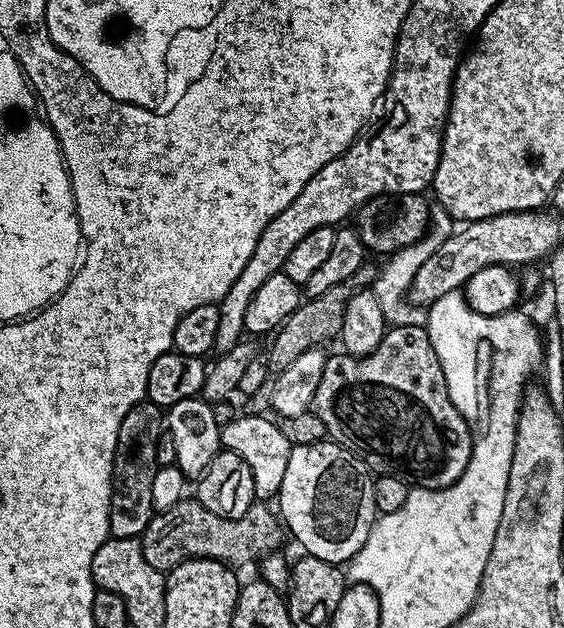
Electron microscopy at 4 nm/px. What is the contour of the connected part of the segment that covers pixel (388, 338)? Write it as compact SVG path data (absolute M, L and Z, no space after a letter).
M388 326L381 337L381 345L368 355L346 353L327 355L317 393L311 402L321 421L325 421L328 436L334 442L343 444L348 451L354 451L363 461L363 466L375 475L392 475L408 485L425 489L452 487L465 473L472 453L472 437L468 423L448 397L441 361L437 361L437 349L429 341L426 326Z

